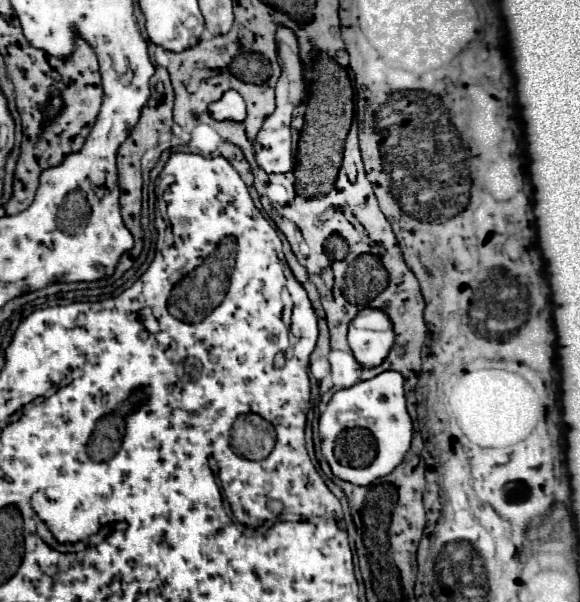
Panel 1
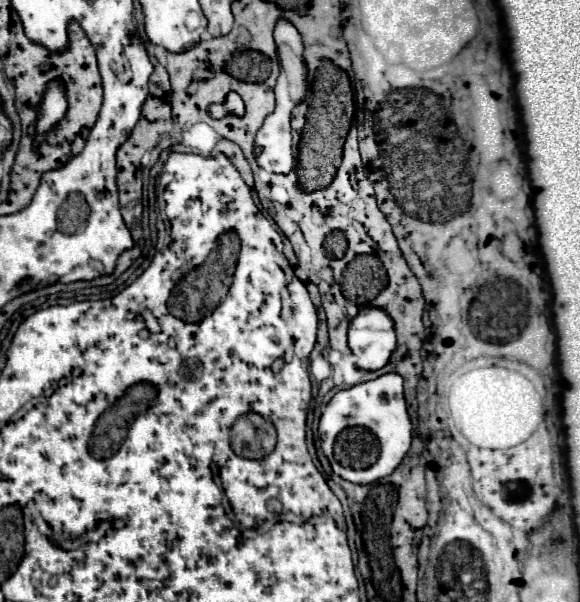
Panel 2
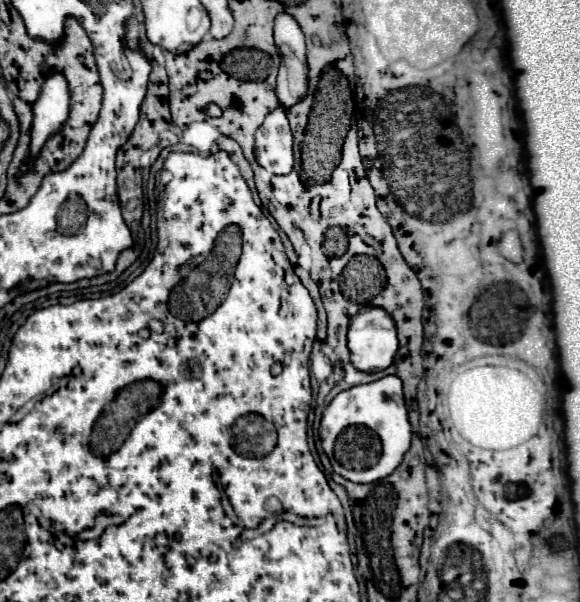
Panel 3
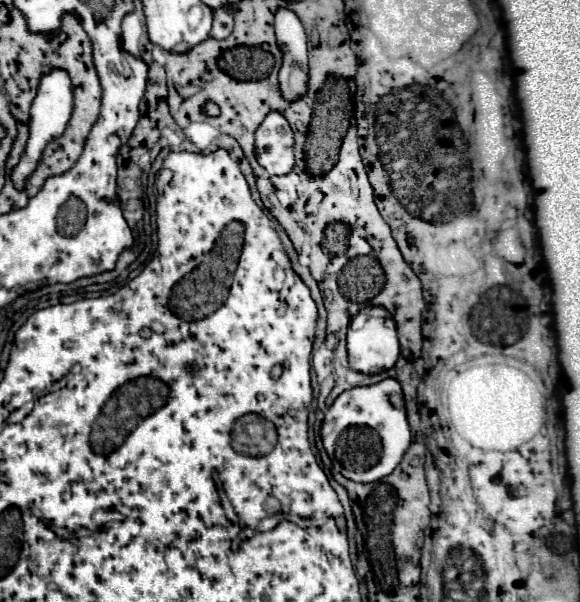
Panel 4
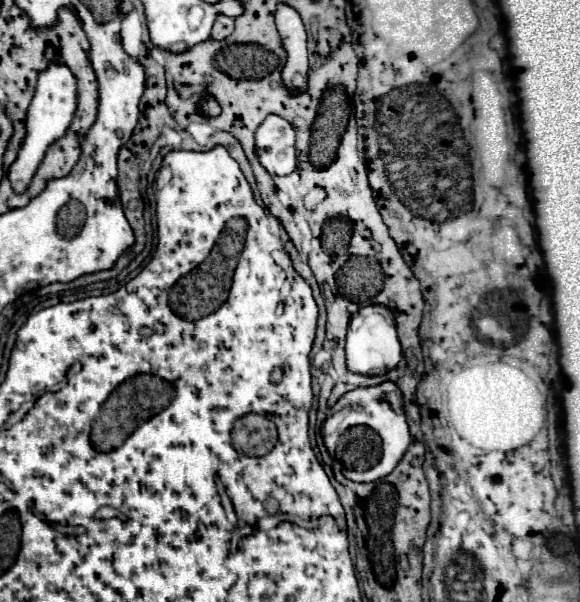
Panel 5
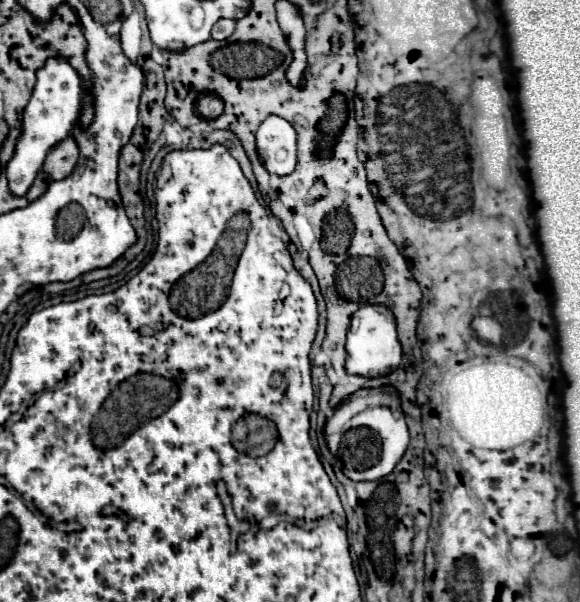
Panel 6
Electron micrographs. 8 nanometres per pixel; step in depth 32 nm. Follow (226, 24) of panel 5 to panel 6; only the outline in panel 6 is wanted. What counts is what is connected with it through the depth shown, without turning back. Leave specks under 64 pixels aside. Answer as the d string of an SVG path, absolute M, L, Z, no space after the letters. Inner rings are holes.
M221 18L211 30L211 38L214 38L214 40L226 40L234 30L235 20Z

